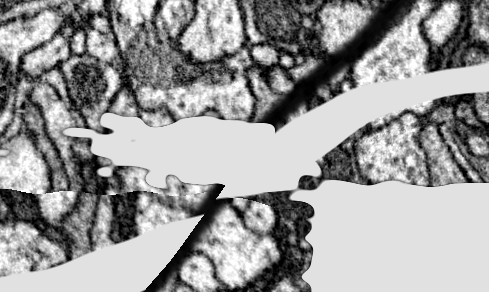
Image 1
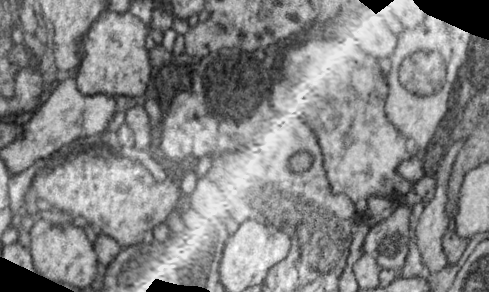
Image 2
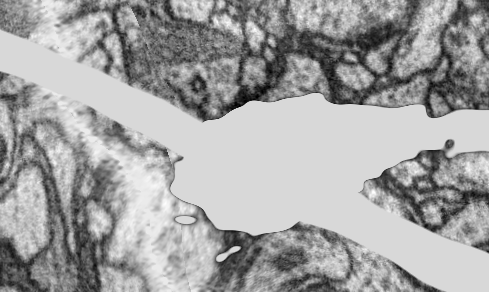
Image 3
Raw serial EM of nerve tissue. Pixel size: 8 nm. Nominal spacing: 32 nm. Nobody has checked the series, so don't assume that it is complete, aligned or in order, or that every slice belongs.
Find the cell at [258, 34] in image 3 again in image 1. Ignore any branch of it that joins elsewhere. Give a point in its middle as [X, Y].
[280, 82]

